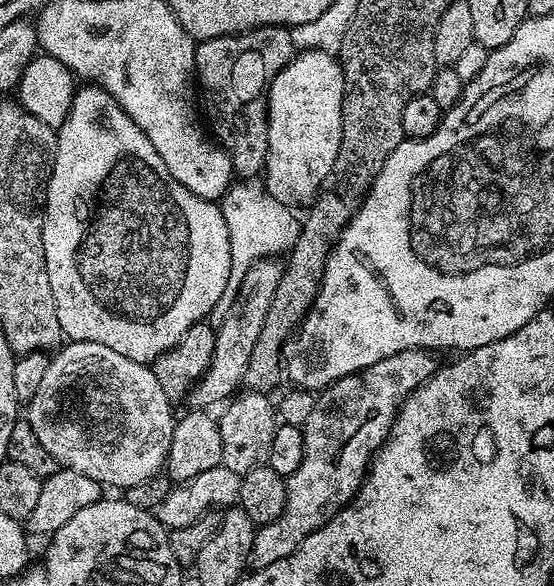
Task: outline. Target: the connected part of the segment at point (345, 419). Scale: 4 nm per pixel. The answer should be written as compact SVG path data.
M408 348L399 354L391 354L391 358L383 358L383 362L375 362L375 366L367 366L355 374L347 374L329 387L320 389L313 401L311 414L307 414L307 422L303 426L303 462L299 462L299 470L295 470L295 474L285 477L287 502L283 506L283 514L279 514L275 522L267 522L257 528L249 555L250 569L266 568L279 562L279 558L287 558L287 554L295 554L295 550L299 550L306 538L311 538L315 530L327 526L327 522L331 522L331 518L335 518L339 510L353 501L369 473L373 457L393 428L393 419L401 409L401 403L437 371L439 361L433 356L436 355L424 348Z

